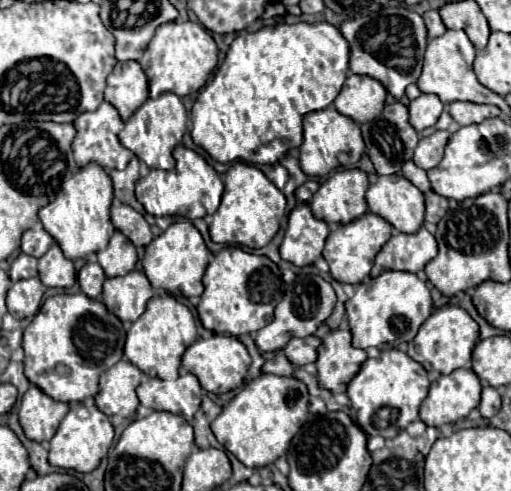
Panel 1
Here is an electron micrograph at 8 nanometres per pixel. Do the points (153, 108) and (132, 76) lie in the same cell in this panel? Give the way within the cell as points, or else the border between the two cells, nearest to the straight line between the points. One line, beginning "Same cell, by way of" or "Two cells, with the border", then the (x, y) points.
Two cells, with the border (125, 122), (128, 122), (128, 119), (149, 98)

